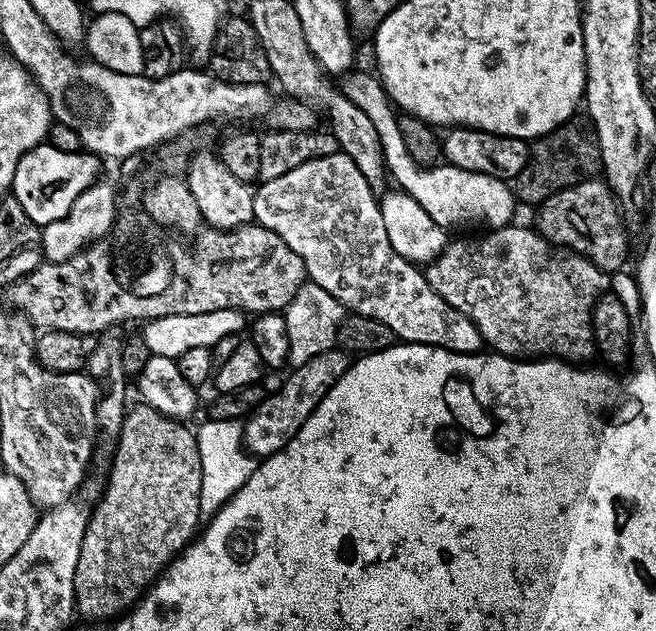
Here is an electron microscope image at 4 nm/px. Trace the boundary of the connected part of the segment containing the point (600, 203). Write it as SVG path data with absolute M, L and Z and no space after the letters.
M603 178L583 180L558 194L550 194L535 209L534 227L544 239L557 248L567 248L585 256L594 266L606 273L619 272L628 260L628 232L624 229L624 220L620 217L620 204L612 187Z

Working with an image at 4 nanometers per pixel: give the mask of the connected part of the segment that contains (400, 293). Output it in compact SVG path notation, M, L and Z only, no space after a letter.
M338 151L329 156L322 156L308 162L302 162L302 166L294 166L294 170L282 174L280 178L263 181L259 186L261 188L257 187L252 193L252 201L254 202L252 215L255 223L261 224L263 228L270 230L274 234L278 234L278 238L282 238L282 242L286 242L286 246L290 246L290 250L294 250L294 254L298 254L298 258L302 258L307 279L313 284L322 286L322 290L326 290L326 294L338 298L338 302L344 305L349 313L357 316L365 316L366 318L374 318L378 322L386 322L386 326L390 326L390 330L394 330L394 334L401 341L410 344L429 344L435 348L445 348L451 352L461 352L462 354L480 352L485 347L485 342L478 330L478 326L474 326L474 322L470 322L470 318L466 318L466 314L454 310L454 306L447 304L429 286L425 273L417 265L413 264L412 261L402 258L398 254L398 250L394 250L394 246L390 246L390 238L386 234L386 226L382 222L377 193L373 192L372 187L366 182L366 178L362 178L362 170L358 170L358 166L354 166L354 162L350 162L350 158L345 152Z

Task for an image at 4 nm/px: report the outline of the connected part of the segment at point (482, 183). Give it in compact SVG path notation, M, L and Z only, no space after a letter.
M371 71L349 73L342 84L344 96L350 98L367 118L370 119L382 143L384 164L388 168L389 177L401 191L414 198L422 210L433 218L435 224L445 232L462 230L492 231L507 227L513 220L516 199L513 189L507 181L494 178L477 171L462 170L450 163L436 165L433 168L423 168L408 155L405 140L398 128L399 117L392 107L391 100L379 77Z

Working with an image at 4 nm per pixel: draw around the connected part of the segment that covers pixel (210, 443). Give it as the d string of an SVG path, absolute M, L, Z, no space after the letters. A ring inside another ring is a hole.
M205 419L201 428L195 429L198 458L202 462L202 490L200 491L200 515L210 518L250 478L257 461L244 446L244 426L238 420Z

